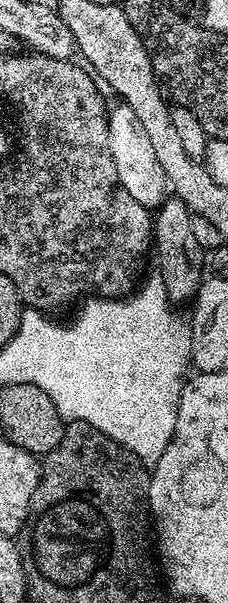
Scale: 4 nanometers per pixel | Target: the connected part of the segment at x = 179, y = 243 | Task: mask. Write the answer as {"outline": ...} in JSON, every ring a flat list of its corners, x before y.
{"outline":[[171,195,153,213,153,253,159,256,158,276,162,277,172,302,190,302,205,280,205,250,193,236,193,214,177,196]]}

